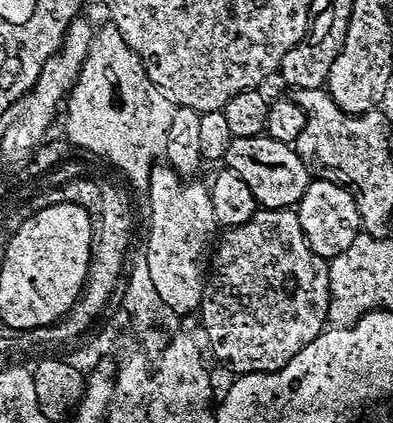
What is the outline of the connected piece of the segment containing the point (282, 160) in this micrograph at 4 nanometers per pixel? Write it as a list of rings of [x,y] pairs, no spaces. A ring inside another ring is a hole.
[[[267,135],[233,138],[225,152],[223,165],[224,168],[235,171],[235,175],[239,175],[239,179],[251,187],[251,195],[255,195],[258,206],[262,209],[296,206],[311,180],[309,169],[303,159],[299,159],[296,148],[287,143],[279,143],[279,139],[271,139]]]

